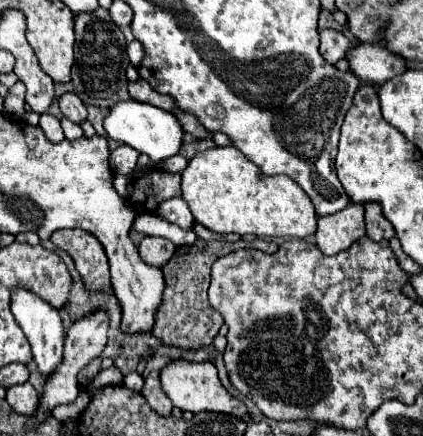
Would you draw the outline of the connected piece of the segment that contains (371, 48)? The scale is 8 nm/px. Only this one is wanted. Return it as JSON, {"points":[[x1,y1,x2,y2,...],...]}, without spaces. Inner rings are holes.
{"points":[[359,43,347,53,347,59,351,71,363,81,371,81,373,85,381,85,385,79,391,79,407,69,405,61,399,55,387,51,383,43]]}

